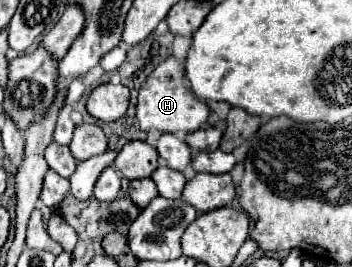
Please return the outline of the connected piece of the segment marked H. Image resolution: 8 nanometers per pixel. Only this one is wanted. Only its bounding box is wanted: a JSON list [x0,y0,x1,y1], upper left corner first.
[136,56,210,134]

